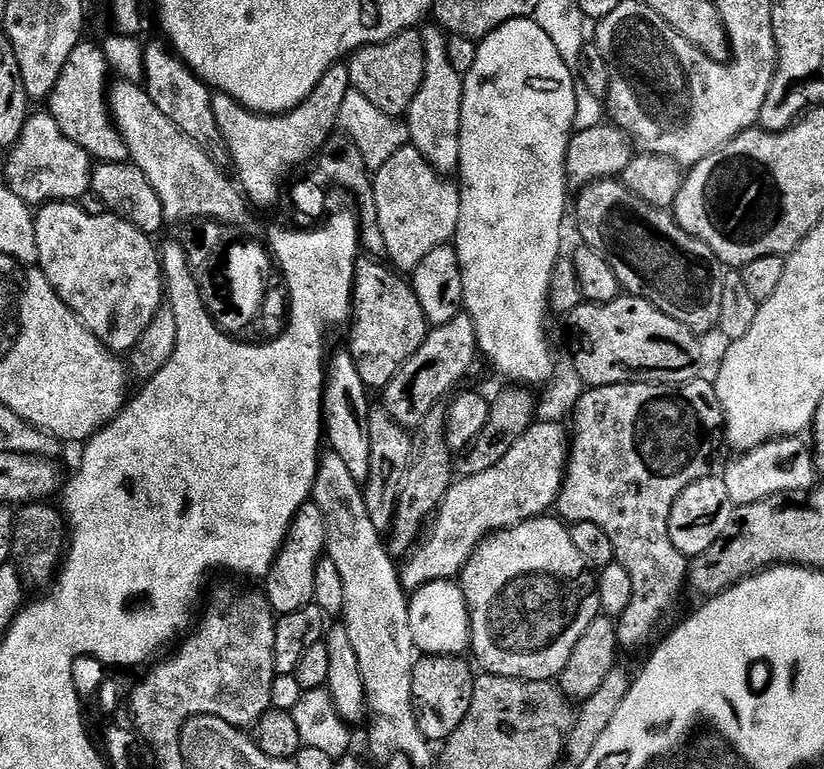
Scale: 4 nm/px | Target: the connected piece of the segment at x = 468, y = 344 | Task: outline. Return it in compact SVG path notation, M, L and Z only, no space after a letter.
M461 314L444 325L433 327L422 346L405 362L396 379L388 384L383 393L383 407L393 421L408 430L418 428L426 414L437 407L439 399L444 395L447 397L457 387L455 384L463 378L472 359L478 356L478 349L476 330L467 315Z

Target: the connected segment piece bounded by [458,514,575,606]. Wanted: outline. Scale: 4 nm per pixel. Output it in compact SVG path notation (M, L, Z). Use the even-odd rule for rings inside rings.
M552 514L534 517L512 528L493 532L477 546L458 577L466 602L480 606L486 596L496 594L496 590L508 580L508 574L518 574L524 570L524 566L538 566L538 550L574 550L574 545L569 525Z

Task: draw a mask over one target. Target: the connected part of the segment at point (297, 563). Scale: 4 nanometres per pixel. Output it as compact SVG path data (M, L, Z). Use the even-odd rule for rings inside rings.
M309 503L301 508L299 517L292 521L292 531L289 532L284 545L280 547L280 553L269 570L266 583L266 595L273 613L280 616L302 610L303 607L313 603L315 598L315 568L321 557L325 555L328 547L326 522L320 513L316 503Z

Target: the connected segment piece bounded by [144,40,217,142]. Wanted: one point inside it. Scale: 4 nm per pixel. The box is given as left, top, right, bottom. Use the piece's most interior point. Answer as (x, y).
(182, 96)

